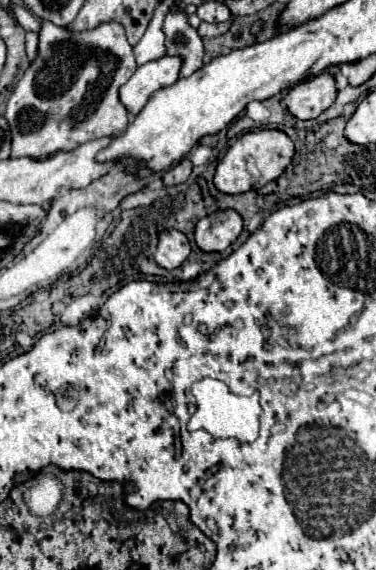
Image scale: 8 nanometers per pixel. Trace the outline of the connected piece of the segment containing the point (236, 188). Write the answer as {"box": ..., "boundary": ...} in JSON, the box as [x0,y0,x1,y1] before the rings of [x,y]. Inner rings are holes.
{"box":[214,130,294,194],"boundary":[[[282,130],[246,132],[228,148],[224,158],[216,166],[214,186],[224,194],[244,194],[248,190],[262,188],[284,172],[292,156],[294,156],[294,142]]]}

